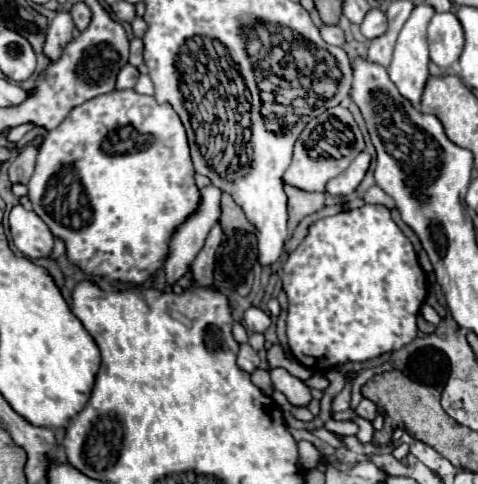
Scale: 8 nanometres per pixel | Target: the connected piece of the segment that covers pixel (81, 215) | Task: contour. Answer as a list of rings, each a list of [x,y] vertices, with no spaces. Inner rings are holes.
[[[112,90],[108,94],[100,94],[92,100],[76,106],[58,128],[54,128],[46,134],[46,140],[38,154],[34,174],[28,182],[28,198],[32,202],[32,210],[48,224],[50,232],[56,238],[64,240],[66,256],[74,266],[78,266],[82,272],[86,272],[90,276],[100,276],[110,282],[124,282],[124,284],[140,286],[146,280],[150,280],[160,266],[164,266],[164,260],[168,256],[168,242],[170,242],[172,234],[198,210],[200,190],[194,182],[194,174],[196,172],[194,172],[192,158],[190,158],[186,130],[178,118],[178,114],[172,110],[172,106],[170,104],[160,106],[152,96],[144,96],[134,90]]]

